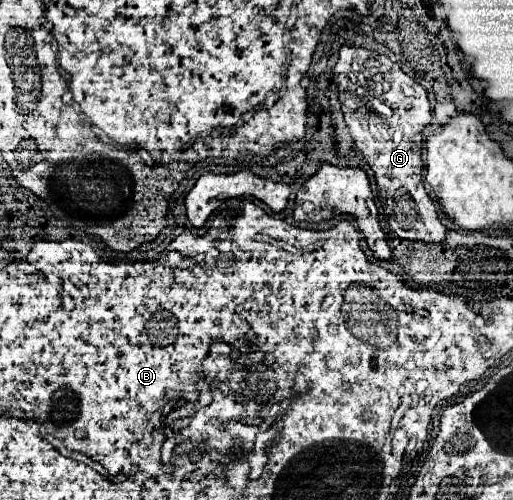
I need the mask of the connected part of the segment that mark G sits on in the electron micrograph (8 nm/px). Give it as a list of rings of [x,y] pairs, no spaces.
[[[347,44],[339,50],[333,81],[355,146],[361,150],[375,174],[379,202],[387,214],[389,228],[397,238],[405,240],[447,242],[451,238],[451,230],[441,224],[435,202],[427,194],[423,182],[423,130],[431,124],[427,90],[407,76],[399,64],[391,62],[389,56]]]

